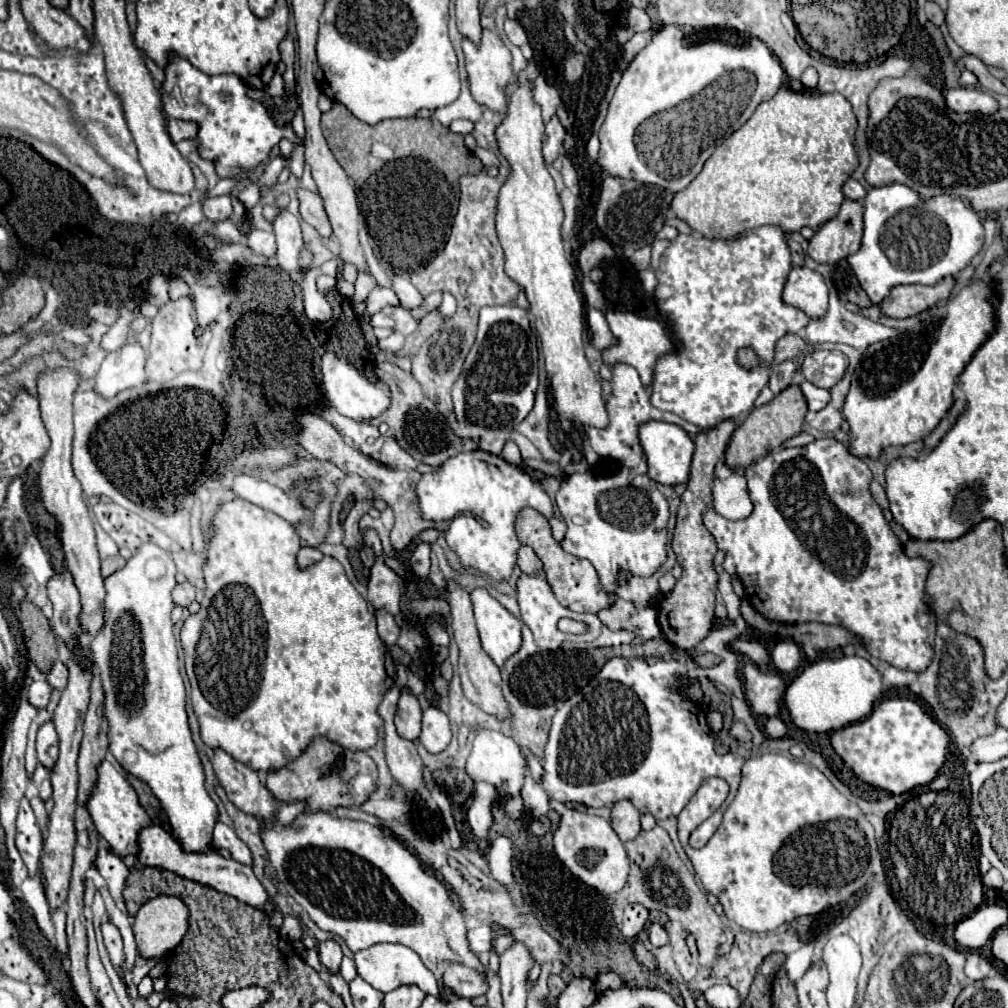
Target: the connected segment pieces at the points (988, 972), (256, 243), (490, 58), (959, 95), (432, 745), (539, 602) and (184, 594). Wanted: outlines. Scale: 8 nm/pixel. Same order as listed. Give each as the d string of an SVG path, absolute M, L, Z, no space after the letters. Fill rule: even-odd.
M970 953L966 959L966 975L976 981L976 979L984 979L984 977L992 977L996 971L994 967L978 953Z
M252 227L247 235L247 245L264 257L272 257L276 253L276 243L272 241L272 233L264 233L255 227Z
M482 29L480 35L480 45L472 45L472 41L468 41L468 37L462 37L460 41L464 57L466 57L466 71L468 71L468 81L470 81L470 91L472 97L490 107L492 111L498 113L506 113L506 103L508 103L508 83L512 81L512 55L506 49L506 45L502 43L502 37L494 31L494 29Z
M954 87L944 91L944 103L954 113L984 113L992 115L998 109L998 103L984 91L972 87Z
M438 707L424 709L424 715L422 715L422 733L420 733L422 745L430 753L440 753L450 743L450 737L452 737L452 733L450 733L448 715L444 711L440 711Z
M522 573L522 575L518 577L518 581L516 581L516 599L518 599L518 605L520 605L520 617L522 617L524 625L530 627L536 645L538 645L540 649L544 649L544 651L554 651L554 649L558 649L564 641L594 641L594 639L600 635L602 627L604 627L596 613L574 613L574 611L562 607L562 605L556 601L554 593L548 591L548 585L544 583L544 577L540 577L540 575L526 575L526 573ZM562 617L570 617L570 619L584 621L584 623L590 625L590 631L584 633L584 635L568 635L568 633L562 633L562 631L558 629L558 621L560 621Z
M190 581L176 585L176 589L174 589L174 603L176 605L188 607L194 601L194 597L196 597L196 589L194 589L194 585L190 585Z

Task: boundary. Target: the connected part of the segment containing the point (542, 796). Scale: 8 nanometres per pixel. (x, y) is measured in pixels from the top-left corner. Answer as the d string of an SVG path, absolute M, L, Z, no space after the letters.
M530 775L526 777L524 787L522 787L522 799L524 799L526 811L532 817L542 817L548 813L548 793Z

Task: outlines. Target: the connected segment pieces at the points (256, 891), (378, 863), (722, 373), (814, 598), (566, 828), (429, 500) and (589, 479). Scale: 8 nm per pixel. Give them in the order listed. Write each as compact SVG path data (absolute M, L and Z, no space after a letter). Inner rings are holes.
M150 825L140 829L140 853L136 853L136 859L140 861L140 865L150 865L150 867L160 867L160 869L168 869L174 871L176 875L208 885L220 893L232 895L238 901L244 901L252 907L260 907L266 913L272 913L270 905L268 905L268 893L264 889L264 885L254 877L252 867L238 863L234 859L224 859L218 855L216 849L208 849L204 853L186 853L180 843L162 827L158 825Z
M222 749L214 751L212 765L228 799L240 811L260 819L262 841L264 841L264 847L270 857L270 865L274 867L278 881L284 885L286 893L308 911L310 919L322 931L336 933L340 939L344 939L348 949L354 953L360 949L368 949L376 943L400 943L416 951L422 963L430 971L436 971L438 961L446 959L446 961L458 961L462 965L474 967L484 973L482 963L468 949L466 923L460 909L450 901L444 885L434 875L428 875L422 869L420 861L394 835L366 821L334 817L328 811L316 811L312 815L308 811L302 811L290 825L280 825L276 819L280 801L272 801L272 793L268 793L268 789L260 781L258 771L232 759Z
M766 225L746 231L734 239L706 239L692 235L694 233L680 233L674 241L668 241L670 246L662 253L660 267L656 269L658 285L654 289L654 297L658 309L674 325L674 331L682 341L682 351L674 351L658 359L650 399L654 407L676 413L688 423L706 429L722 419L740 422L752 411L758 391L768 383L776 341L786 333L798 333L810 319L800 309L782 303L782 287L786 283L786 273L792 267L784 229ZM740 347L754 349L764 363L752 371L742 369L736 363L736 351Z
M822 437L816 439L800 449L792 449L790 459L776 463L774 461L774 451L768 453L764 459L752 463L746 471L744 477L748 481L748 493L750 499L754 503L754 511L748 519L741 521L731 521L721 517L715 510L709 506L704 513L704 527L712 533L712 537L716 539L716 545L720 551L726 553L724 557L724 571L730 575L736 575L742 583L744 583L744 591L746 591L746 599L750 601L750 605L754 609L758 609L764 617L772 619L772 621L780 621L780 623L806 623L806 621L818 621L818 623L830 623L830 625L840 625L846 631L854 633L858 641L864 643L864 649L870 651L870 655L898 667L898 669L908 669L914 673L924 671L930 661L932 661L932 645L934 645L934 635L936 635L936 617L930 609L930 605L926 603L926 577L932 569L932 563L922 559L922 557L906 557L904 547L900 543L900 539L894 535L894 531L890 529L888 521L882 515L882 509L878 507L878 503L872 499L868 485L872 481L872 473L866 465L864 459L858 459L854 455L848 453L848 449L830 437Z
M554 799L550 801L550 807L560 815L558 829L554 831L554 851L556 851L558 859L578 879L582 879L586 885L598 889L600 893L604 893L604 895L618 893L626 885L630 867L628 867L626 849L624 849L622 841L618 839L618 835L614 833L610 821L606 821L598 815L568 809L564 803L558 803Z
M470 451L450 457L444 465L438 467L436 473L422 475L416 485L416 493L424 519L448 521L454 517L446 529L446 543L458 553L462 566L478 569L496 581L506 579L516 565L516 553L520 547L520 541L514 533L516 513L524 507L532 507L546 517L554 515L548 495L540 489L538 483L532 483L524 469L514 467L502 457L490 455L486 451ZM474 515L486 521L486 524L482 525Z
M644 461L636 469L622 467L618 473L608 477L572 473L560 483L556 505L568 525L560 547L594 565L604 593L614 593L620 571L650 577L666 563L668 501L648 477Z

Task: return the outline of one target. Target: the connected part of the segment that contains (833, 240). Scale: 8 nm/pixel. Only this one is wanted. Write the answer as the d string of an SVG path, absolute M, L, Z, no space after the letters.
M844 199L836 217L824 221L808 241L808 257L816 263L836 263L852 255L862 239L862 213L860 201Z

